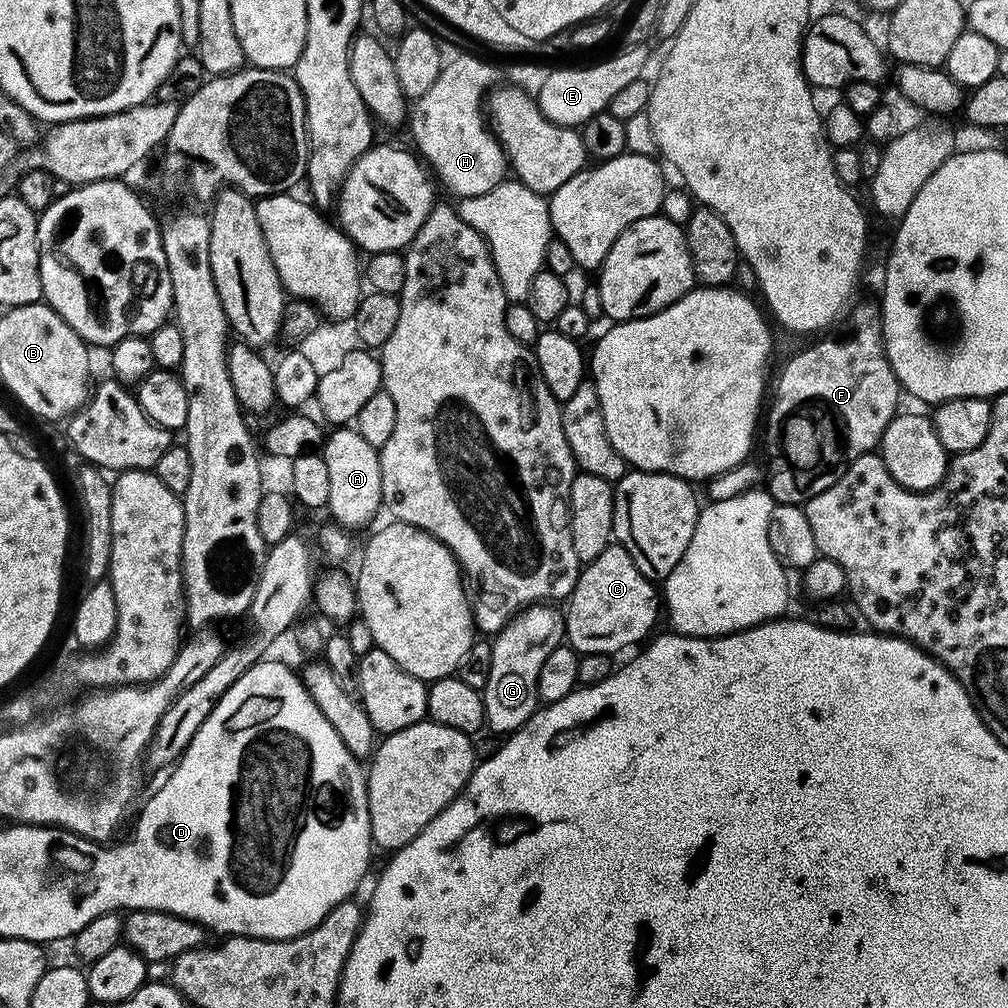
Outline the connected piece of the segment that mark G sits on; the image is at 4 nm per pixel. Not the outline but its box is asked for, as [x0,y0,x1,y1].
[482,602,565,738]

